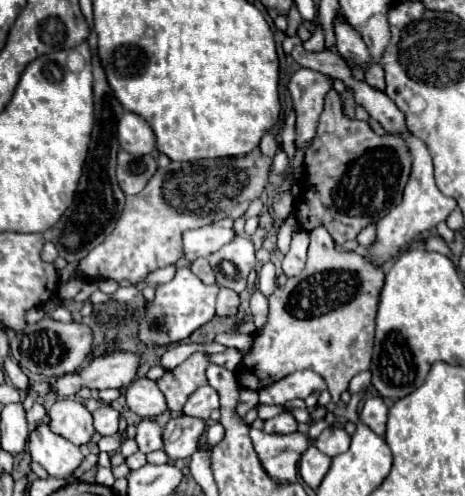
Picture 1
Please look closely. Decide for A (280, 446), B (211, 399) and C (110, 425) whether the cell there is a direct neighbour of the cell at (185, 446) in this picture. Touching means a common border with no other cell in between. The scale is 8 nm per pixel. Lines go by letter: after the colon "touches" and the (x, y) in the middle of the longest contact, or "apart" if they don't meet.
A: apart
B: touches (196, 416)
C: apart

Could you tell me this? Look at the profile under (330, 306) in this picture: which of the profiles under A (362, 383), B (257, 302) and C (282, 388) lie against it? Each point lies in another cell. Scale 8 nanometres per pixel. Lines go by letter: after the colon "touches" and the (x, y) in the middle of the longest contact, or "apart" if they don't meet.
A: touches (355, 375)
B: touches (267, 317)
C: touches (294, 373)

